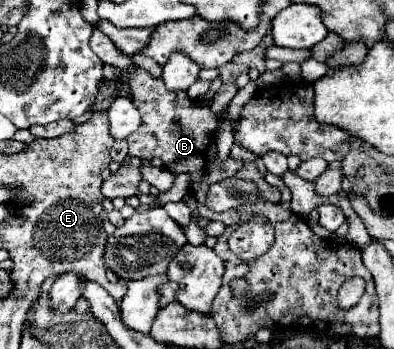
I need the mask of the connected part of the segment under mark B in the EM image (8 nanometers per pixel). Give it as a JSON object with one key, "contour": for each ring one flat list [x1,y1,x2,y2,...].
{"contour":[[135,68,133,72,133,86,131,86,131,98,135,108,141,112,141,126,135,134,131,134,129,142,129,154,137,156,137,158,161,158,165,168,171,170,173,174,179,172,191,172,191,190,199,202,199,212,203,218,207,220,221,220,227,226,239,224,239,214,237,210,227,210,227,212,213,212,205,206,205,198,207,198,207,190,211,184,223,182,225,178,235,178,239,176,241,180,253,180,257,184,257,188,267,194,267,202,277,204,281,198,281,192,273,186,269,186,263,176,259,174,257,166,253,162,241,162,241,160,233,160,227,158,225,162,221,162,217,158,217,146,215,146,215,122,217,116,211,114,209,108,199,108,193,100,189,100,187,94,175,94,169,92,163,86,163,80,155,80,151,78,149,72,145,72,143,68]]}

